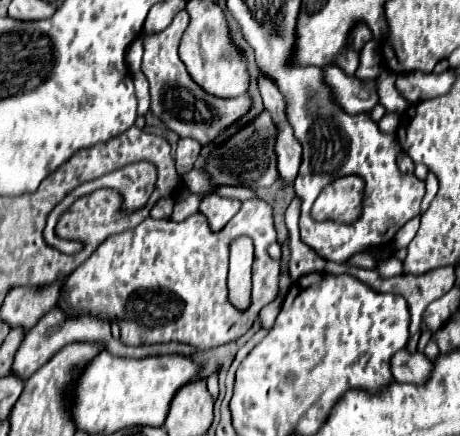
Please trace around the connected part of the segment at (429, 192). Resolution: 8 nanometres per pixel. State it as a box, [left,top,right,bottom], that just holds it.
[421,172,437,213]

